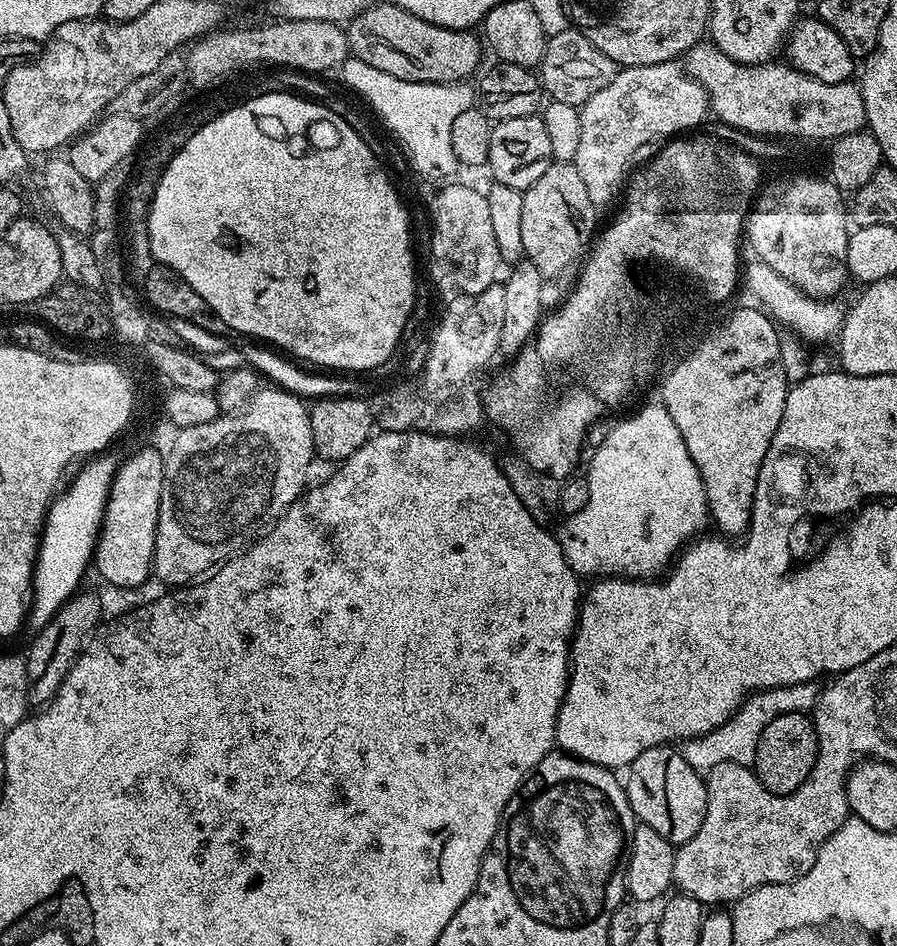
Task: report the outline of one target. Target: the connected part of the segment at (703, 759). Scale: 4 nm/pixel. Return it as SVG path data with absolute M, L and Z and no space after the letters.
M815 681L753 693L740 705L738 712L722 726L706 736L687 741L681 749L683 757L701 774L706 774L724 761L734 761L738 765L753 765L756 760L758 739L765 727L782 714L796 712L806 714L813 711L819 703L819 693L820 688Z

